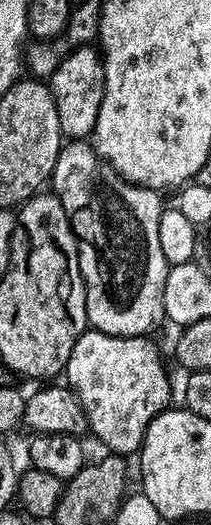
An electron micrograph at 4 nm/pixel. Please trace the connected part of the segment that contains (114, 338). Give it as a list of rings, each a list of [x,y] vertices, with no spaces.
[[[87,329],[79,337],[79,341],[75,341],[75,349],[71,349],[71,357],[67,361],[63,372],[64,378],[67,380],[68,386],[75,392],[77,399],[81,403],[81,408],[85,414],[85,421],[90,432],[94,431],[97,434],[97,439],[108,449],[114,456],[129,457],[129,454],[140,452],[141,442],[145,440],[147,429],[151,425],[151,421],[155,416],[161,414],[170,406],[169,403],[169,375],[165,372],[165,363],[161,360],[161,355],[157,352],[157,347],[152,343],[152,338],[149,337],[126,337],[123,335],[104,335],[102,331],[94,331]]]

